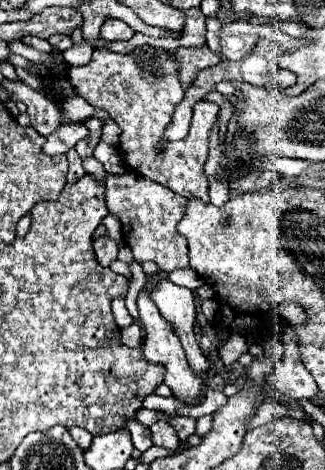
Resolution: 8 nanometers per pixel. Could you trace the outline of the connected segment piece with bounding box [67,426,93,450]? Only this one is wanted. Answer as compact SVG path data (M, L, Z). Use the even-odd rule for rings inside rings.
M71 426L71 428L67 428L67 430L69 430L71 438L77 442L77 446L79 446L81 450L87 450L87 448L91 446L93 436L91 436L87 430L83 430L83 428L79 428L79 426Z

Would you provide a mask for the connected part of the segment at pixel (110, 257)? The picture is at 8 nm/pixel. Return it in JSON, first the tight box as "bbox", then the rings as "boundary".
{"bbox":[93,236,117,268],"boundary":[[[107,236],[97,238],[93,242],[93,248],[95,248],[95,256],[97,256],[99,264],[105,266],[105,268],[109,268],[111,262],[117,258],[117,244],[111,238],[107,238]]]}

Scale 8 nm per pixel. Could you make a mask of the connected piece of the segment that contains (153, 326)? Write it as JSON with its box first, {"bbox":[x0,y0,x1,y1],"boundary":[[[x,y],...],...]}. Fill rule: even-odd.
{"bbox":[137,286,203,404],"boundary":[[[147,286],[141,290],[139,294],[139,300],[137,300],[137,306],[139,306],[139,320],[141,324],[145,326],[145,342],[143,342],[143,356],[147,362],[151,364],[163,364],[167,374],[165,374],[165,384],[173,390],[173,396],[179,400],[179,402],[185,402],[185,404],[197,404],[203,400],[201,396],[201,390],[203,390],[203,380],[191,370],[191,366],[187,364],[187,358],[185,358],[185,352],[179,344],[179,338],[175,336],[175,332],[171,330],[171,326],[159,316],[159,310],[155,308],[155,304],[151,304],[151,298],[147,296]]]}

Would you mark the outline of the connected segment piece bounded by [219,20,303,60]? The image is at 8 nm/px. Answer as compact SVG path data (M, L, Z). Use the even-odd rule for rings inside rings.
M235 20L235 22L229 22L229 24L223 24L221 26L221 34L219 34L219 42L221 42L221 54L225 58L231 58L231 60L239 60L241 56L245 56L255 44L257 44L257 38L261 36L267 36L269 40L275 40L275 44L279 44L281 48L301 48L303 46L303 40L299 38L291 38L283 32L279 32L277 28L273 26L255 26L255 24L249 24L245 20Z

